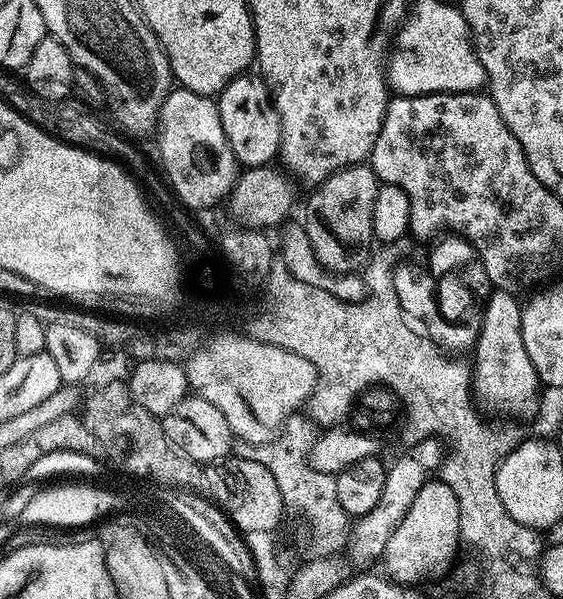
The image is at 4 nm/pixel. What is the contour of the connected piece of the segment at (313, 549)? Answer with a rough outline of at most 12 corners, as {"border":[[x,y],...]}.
{"border":[[293,416],[235,457],[268,469],[285,511],[308,528],[308,558],[350,533],[336,479],[308,463],[314,426]]}

